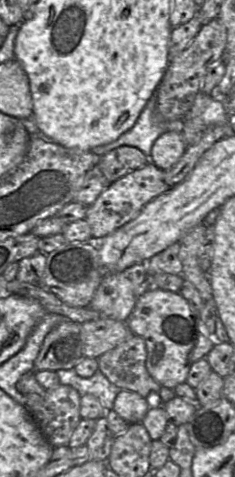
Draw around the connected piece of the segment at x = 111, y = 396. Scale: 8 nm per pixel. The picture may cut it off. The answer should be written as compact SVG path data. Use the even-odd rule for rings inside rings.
M74 369L58 370L56 373L60 384L73 387L81 396L85 394L96 396L106 411L113 410L114 400L122 390L112 384L99 370L89 378L80 377Z

